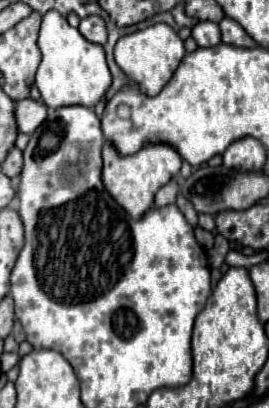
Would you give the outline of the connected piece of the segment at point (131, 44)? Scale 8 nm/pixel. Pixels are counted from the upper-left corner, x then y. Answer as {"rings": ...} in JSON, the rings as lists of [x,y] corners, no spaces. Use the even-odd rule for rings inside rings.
{"rings":[[[164,22],[152,24],[144,30],[132,32],[132,34],[126,34],[114,46],[116,64],[126,72],[126,76],[130,80],[140,84],[140,88],[150,96],[158,94],[162,90],[162,86],[172,78],[172,74],[178,68],[184,54],[186,54],[184,52],[184,42],[176,34],[176,30],[168,24],[164,24]]]}

